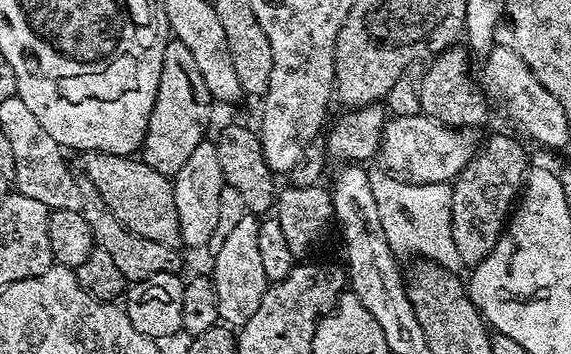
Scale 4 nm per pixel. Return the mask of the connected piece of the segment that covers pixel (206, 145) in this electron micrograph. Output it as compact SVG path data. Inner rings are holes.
M204 138L185 166L177 170L173 178L175 201L177 202L177 222L179 223L179 239L191 248L207 248L209 238L213 234L213 226L217 226L217 218L221 211L221 190L225 181L221 174L221 161L217 158L217 146L214 139Z

